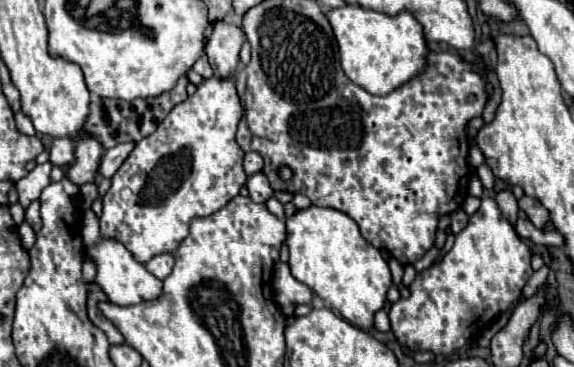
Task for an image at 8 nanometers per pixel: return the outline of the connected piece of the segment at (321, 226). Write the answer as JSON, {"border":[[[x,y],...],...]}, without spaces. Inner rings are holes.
{"border":[[[311,205],[299,209],[285,223],[291,275],[337,309],[343,319],[361,329],[369,329],[375,311],[385,305],[385,293],[391,287],[391,271],[381,251],[359,235],[359,227],[351,217],[331,207]]]}

